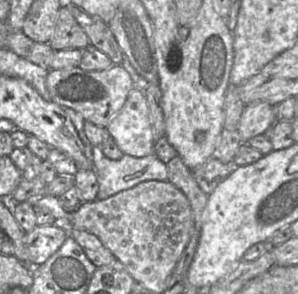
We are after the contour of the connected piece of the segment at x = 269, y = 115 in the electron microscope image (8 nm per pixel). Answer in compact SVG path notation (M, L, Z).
M266 102L245 105L238 126L242 141L264 134L276 120L274 107Z

